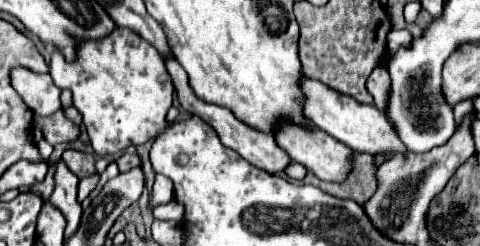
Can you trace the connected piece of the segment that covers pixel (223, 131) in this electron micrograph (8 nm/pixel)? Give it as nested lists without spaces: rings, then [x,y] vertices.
[[[169,57],[169,61],[165,61],[165,65],[167,65],[167,71],[169,71],[171,79],[173,79],[175,89],[177,89],[177,97],[179,97],[179,101],[181,101],[181,107],[187,109],[187,111],[191,111],[193,115],[199,115],[205,123],[209,123],[209,125],[217,131],[217,135],[219,135],[219,139],[221,139],[221,143],[223,143],[225,147],[237,151],[245,161],[249,161],[249,163],[255,165],[257,169],[263,169],[263,171],[267,171],[267,173],[271,173],[271,175],[285,171],[285,169],[293,163],[291,157],[285,155],[283,149],[277,145],[277,141],[275,141],[273,135],[261,133],[261,131],[257,131],[257,129],[249,129],[249,125],[245,125],[245,123],[241,123],[239,119],[235,119],[235,115],[233,115],[229,109],[219,107],[219,105],[211,105],[211,103],[205,103],[205,101],[197,99],[195,93],[193,93],[193,89],[191,89],[189,83],[187,83],[187,75],[185,75],[183,67],[181,67],[173,57]]]

